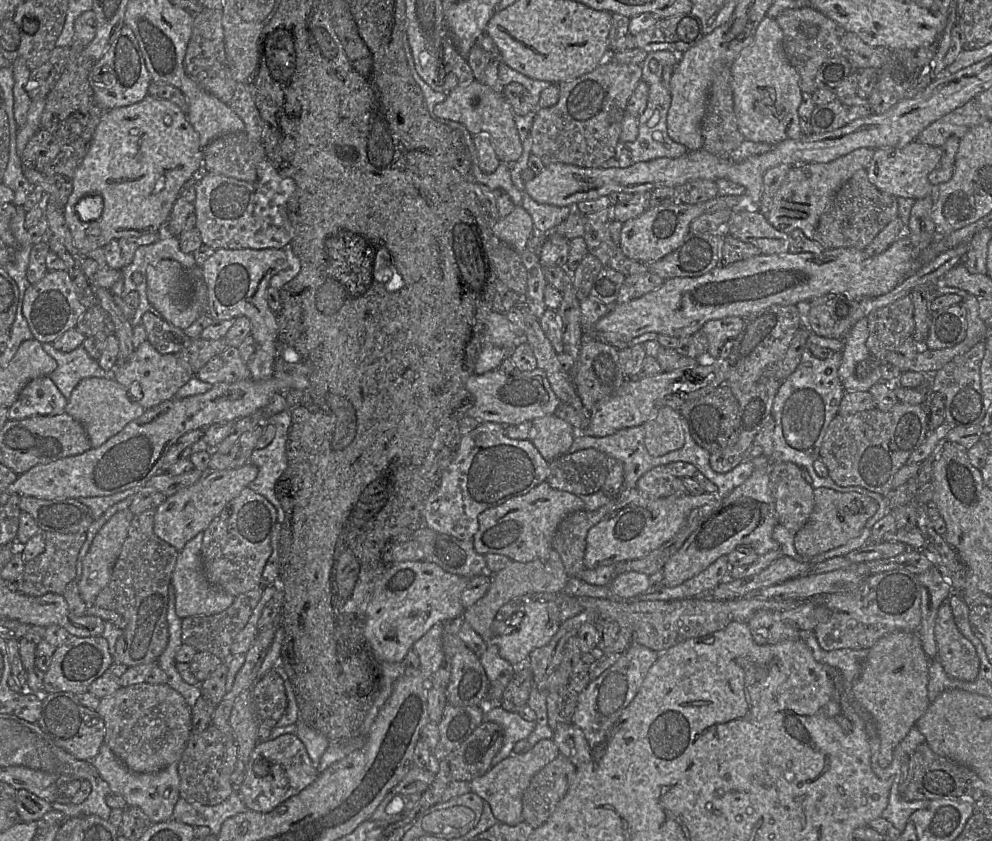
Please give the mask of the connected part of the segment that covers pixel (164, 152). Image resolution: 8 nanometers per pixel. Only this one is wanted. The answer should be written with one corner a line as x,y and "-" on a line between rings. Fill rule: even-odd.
148,94
139,102
103,111
90,147
75,171
73,190
62,208
74,246
80,250
94,250
103,248
113,239
164,230
183,185
203,172
203,154
198,133
181,108
169,100
-
87,195
99,195
102,209
99,208
99,214
94,219
82,221
74,206

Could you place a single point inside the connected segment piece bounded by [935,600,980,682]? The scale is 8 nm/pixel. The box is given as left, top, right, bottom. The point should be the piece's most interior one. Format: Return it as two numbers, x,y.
958,656

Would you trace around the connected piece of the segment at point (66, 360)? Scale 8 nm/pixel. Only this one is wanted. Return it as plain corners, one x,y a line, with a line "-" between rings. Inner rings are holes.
42,343
42,347
57,362
56,369
48,376
67,400
81,380
92,377
104,378
109,375
82,345
71,352
59,351
52,343

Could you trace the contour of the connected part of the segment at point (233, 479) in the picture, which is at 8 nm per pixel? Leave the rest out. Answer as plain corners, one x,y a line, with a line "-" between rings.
248,462
236,469
207,471
194,484
167,497
155,510
154,533
162,540
181,551
185,544
199,532
204,532
213,519
241,491
248,487
258,474
258,468

